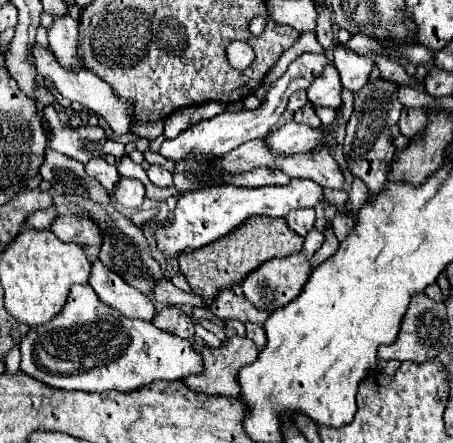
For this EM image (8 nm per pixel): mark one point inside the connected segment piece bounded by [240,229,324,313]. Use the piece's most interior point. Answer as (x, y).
(276, 282)

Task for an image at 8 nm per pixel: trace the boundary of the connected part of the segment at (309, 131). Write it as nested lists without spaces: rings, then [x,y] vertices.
[[[290,121],[290,123],[282,125],[280,129],[270,131],[264,137],[264,145],[274,155],[278,155],[278,153],[280,155],[296,155],[296,153],[312,151],[320,139],[322,139],[320,129],[312,129],[312,127]]]

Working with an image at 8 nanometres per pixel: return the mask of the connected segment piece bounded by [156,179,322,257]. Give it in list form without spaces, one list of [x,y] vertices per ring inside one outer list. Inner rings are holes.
[[[290,179],[290,183],[282,187],[246,189],[246,187],[236,187],[236,185],[218,185],[218,187],[198,189],[198,191],[184,193],[178,199],[178,205],[174,209],[174,221],[168,227],[162,227],[156,231],[156,241],[158,241],[160,251],[166,257],[172,257],[172,255],[180,255],[186,249],[204,247],[228,235],[252,215],[284,217],[288,215],[288,211],[314,207],[318,201],[322,201],[322,187],[312,183],[312,179]]]

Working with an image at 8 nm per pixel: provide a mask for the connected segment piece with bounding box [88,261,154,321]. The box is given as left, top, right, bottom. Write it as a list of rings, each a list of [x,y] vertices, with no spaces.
[[[100,261],[92,265],[88,283],[96,291],[100,301],[120,311],[122,315],[130,319],[142,319],[142,321],[150,321],[154,317],[154,303],[146,295],[142,295],[140,291],[124,283],[120,275],[108,271]]]

